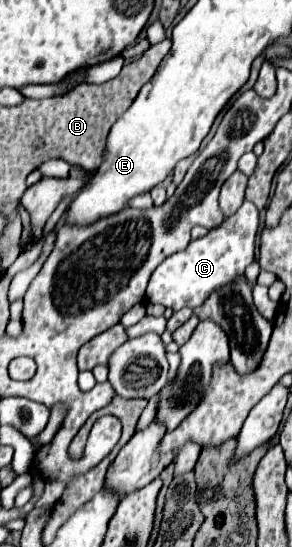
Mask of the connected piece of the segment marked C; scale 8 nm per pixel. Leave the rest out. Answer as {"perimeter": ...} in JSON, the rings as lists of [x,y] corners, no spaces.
{"perimeter":[[[244,202],[236,214],[228,216],[218,228],[210,230],[204,238],[198,238],[198,240],[192,240],[184,250],[168,256],[152,274],[150,278],[150,284],[148,284],[148,290],[146,290],[146,300],[148,302],[158,302],[158,304],[164,304],[166,308],[172,308],[172,310],[182,310],[184,306],[188,308],[198,308],[206,298],[208,294],[212,294],[216,288],[222,288],[226,286],[228,282],[234,282],[236,278],[244,276],[244,270],[254,262],[256,254],[256,232],[258,232],[258,210],[256,206],[252,206],[252,202]]]}

